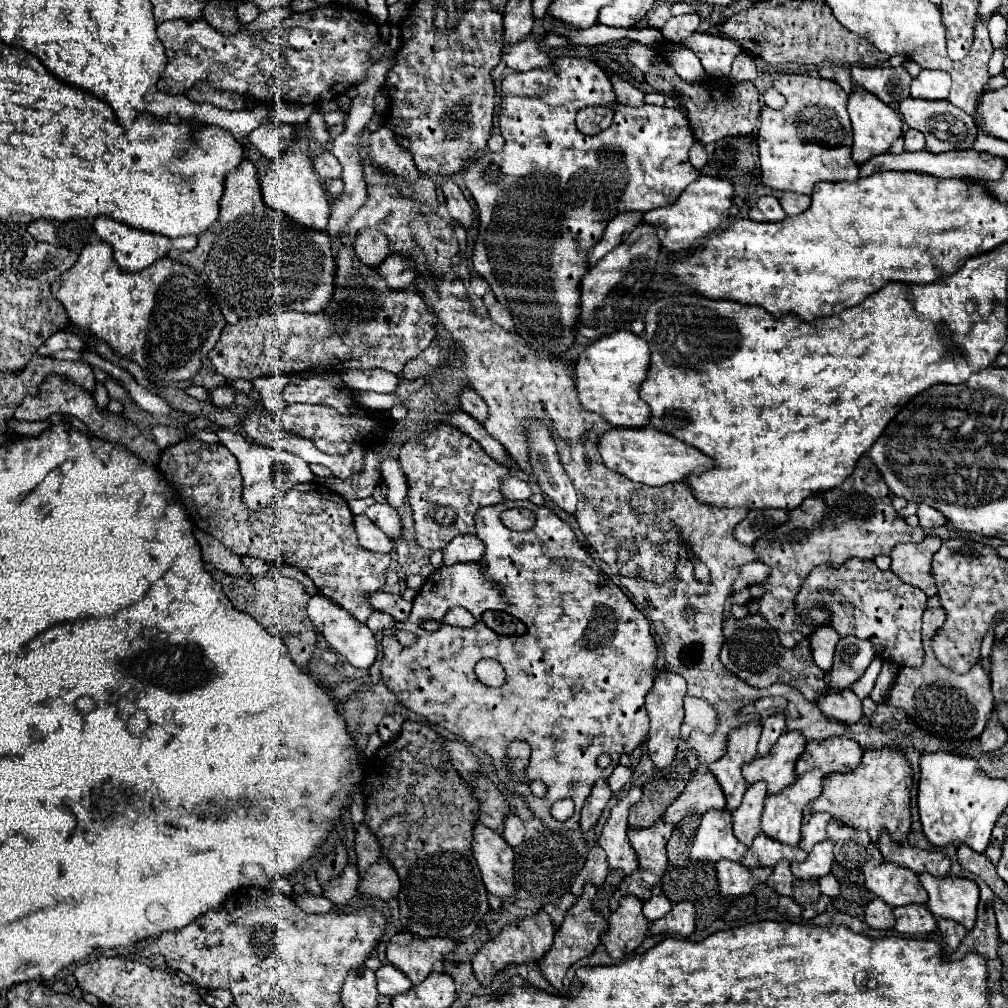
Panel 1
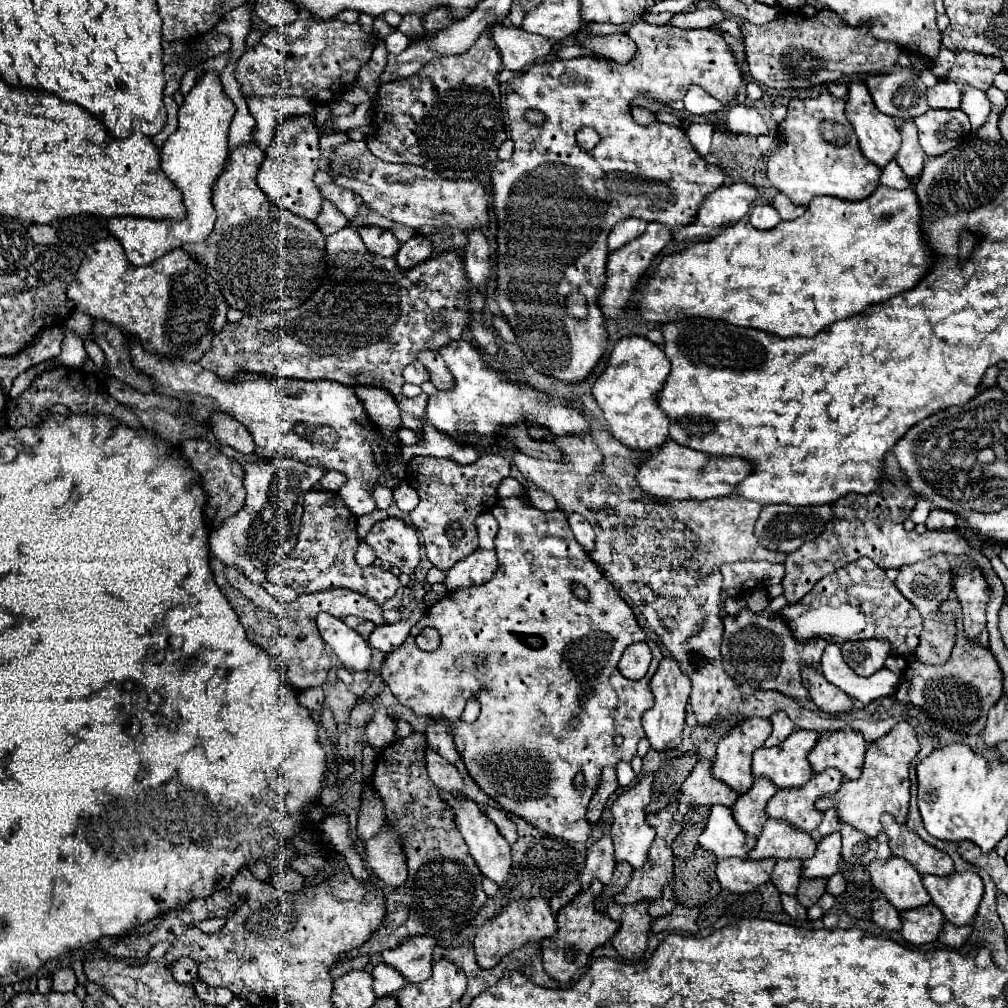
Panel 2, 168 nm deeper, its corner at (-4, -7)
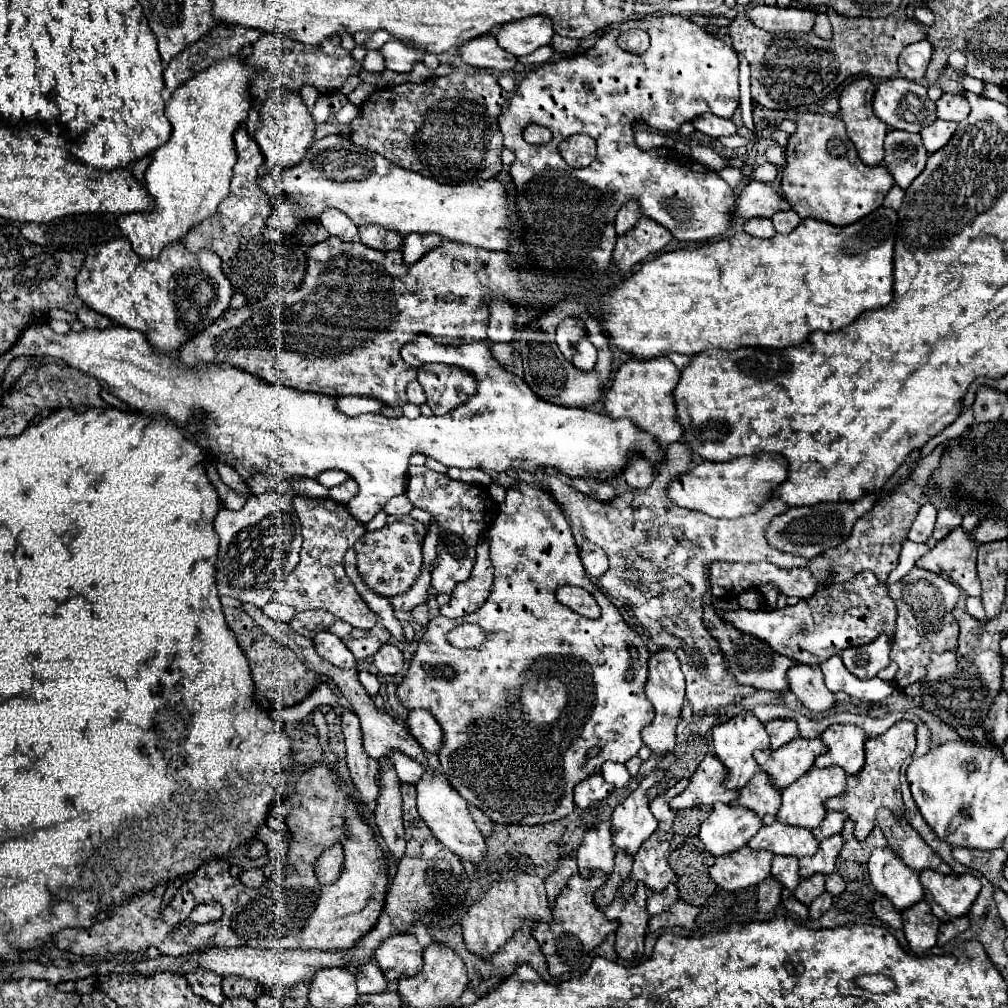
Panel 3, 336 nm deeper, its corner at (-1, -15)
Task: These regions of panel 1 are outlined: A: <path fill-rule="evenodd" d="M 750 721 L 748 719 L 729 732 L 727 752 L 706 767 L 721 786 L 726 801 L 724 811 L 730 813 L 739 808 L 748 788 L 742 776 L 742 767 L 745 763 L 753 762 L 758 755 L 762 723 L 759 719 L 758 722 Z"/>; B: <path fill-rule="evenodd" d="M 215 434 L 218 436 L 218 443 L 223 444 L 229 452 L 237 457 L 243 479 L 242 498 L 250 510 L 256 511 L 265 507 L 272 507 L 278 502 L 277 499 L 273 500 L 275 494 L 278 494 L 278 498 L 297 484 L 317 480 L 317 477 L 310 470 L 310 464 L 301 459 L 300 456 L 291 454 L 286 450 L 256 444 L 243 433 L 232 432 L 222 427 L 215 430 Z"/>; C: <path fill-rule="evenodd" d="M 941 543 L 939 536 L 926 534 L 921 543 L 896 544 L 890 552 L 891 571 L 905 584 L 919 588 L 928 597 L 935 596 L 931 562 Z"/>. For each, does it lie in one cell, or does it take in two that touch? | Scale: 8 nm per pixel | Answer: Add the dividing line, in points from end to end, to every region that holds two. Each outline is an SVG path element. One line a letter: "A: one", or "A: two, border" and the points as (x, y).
A: one
B: one
C: one

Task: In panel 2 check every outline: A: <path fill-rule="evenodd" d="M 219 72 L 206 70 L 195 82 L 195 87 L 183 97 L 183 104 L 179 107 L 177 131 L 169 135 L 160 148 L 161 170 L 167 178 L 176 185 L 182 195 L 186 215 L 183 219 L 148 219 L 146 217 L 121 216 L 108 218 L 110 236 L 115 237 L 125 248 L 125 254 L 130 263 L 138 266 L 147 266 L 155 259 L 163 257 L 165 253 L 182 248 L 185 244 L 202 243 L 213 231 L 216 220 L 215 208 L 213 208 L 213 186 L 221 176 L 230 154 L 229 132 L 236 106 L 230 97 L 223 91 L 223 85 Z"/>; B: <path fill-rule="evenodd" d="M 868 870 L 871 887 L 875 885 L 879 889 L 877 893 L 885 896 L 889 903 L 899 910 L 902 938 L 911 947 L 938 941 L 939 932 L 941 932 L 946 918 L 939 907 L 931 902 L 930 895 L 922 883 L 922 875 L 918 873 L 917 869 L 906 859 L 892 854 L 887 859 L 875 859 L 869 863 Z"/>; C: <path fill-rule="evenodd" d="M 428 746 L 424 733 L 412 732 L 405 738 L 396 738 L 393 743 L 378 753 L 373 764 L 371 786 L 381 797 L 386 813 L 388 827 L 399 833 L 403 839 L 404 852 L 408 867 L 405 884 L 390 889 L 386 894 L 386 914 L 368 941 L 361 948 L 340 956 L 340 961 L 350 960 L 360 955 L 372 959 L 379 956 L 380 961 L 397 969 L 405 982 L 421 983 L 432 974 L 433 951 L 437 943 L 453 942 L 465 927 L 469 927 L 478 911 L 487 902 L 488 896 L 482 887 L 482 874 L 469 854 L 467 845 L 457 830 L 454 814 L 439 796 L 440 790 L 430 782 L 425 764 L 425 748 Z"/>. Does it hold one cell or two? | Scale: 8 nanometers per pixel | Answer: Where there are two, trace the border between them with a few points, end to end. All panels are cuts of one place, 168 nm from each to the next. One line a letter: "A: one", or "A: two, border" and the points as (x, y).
A: one
B: two, border (930, 902), (915, 908), (900, 912)
C: two, border (437, 942), (428, 934), (415, 934), (406, 937), (393, 948), (383, 950), (379, 955)

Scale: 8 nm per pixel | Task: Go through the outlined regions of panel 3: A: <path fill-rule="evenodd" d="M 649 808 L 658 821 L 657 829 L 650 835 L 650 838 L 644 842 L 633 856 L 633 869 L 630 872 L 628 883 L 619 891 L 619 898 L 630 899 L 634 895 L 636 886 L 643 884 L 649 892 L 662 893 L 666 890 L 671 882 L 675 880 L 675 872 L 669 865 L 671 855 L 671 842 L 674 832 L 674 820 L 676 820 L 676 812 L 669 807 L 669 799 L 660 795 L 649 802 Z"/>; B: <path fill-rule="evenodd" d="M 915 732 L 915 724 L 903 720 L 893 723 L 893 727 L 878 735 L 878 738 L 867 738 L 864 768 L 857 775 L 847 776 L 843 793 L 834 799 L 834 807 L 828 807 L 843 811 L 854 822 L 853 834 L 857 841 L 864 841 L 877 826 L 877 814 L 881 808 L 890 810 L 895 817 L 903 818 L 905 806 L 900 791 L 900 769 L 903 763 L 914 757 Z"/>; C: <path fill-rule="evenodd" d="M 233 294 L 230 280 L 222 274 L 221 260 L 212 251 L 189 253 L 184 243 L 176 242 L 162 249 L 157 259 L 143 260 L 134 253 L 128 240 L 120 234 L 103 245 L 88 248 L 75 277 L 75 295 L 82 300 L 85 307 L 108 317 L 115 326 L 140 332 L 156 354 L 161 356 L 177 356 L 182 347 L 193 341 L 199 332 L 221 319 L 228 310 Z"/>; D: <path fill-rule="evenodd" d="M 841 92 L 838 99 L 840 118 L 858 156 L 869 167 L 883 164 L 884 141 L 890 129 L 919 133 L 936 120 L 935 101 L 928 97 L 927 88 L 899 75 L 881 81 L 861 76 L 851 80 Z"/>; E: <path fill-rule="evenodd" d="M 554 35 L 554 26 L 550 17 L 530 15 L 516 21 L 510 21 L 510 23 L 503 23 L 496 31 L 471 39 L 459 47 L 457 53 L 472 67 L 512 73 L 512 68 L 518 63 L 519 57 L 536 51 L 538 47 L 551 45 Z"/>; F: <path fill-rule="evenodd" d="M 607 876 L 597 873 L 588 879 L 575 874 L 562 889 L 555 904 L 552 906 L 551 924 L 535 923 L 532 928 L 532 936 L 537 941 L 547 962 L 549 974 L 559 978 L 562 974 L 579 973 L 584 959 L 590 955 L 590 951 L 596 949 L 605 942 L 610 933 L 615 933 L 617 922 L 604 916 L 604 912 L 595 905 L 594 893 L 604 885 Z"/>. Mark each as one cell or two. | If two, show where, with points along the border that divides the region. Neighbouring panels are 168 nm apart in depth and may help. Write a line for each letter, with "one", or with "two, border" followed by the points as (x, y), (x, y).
A: one
B: one
C: one
D: two, border (876, 81), (870, 106), (873, 112), (890, 128)
E: two, border (494, 32), (497, 42), (505, 50), (518, 57)
F: one

